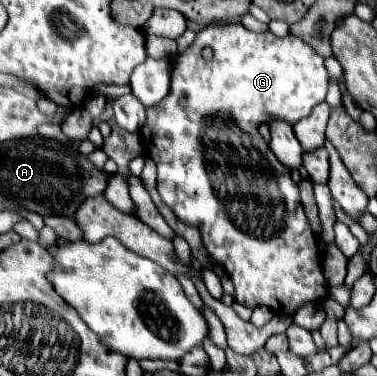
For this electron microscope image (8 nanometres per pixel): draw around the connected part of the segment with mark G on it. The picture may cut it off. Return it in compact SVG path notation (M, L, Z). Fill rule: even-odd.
M230 23L208 25L198 31L194 43L172 59L170 93L162 103L146 109L146 123L140 129L140 137L148 157L158 167L162 201L180 221L200 229L204 247L228 271L236 287L236 301L250 309L266 305L276 315L292 315L304 303L324 301L328 295L318 239L300 203L300 189L292 181L290 171L268 153L268 147L258 145L258 125L272 119L294 125L318 103L324 103L326 93L328 75L324 59L302 43L302 39L294 35L276 37L270 31L252 33L240 23ZM204 47L214 51L210 61L202 57Z

